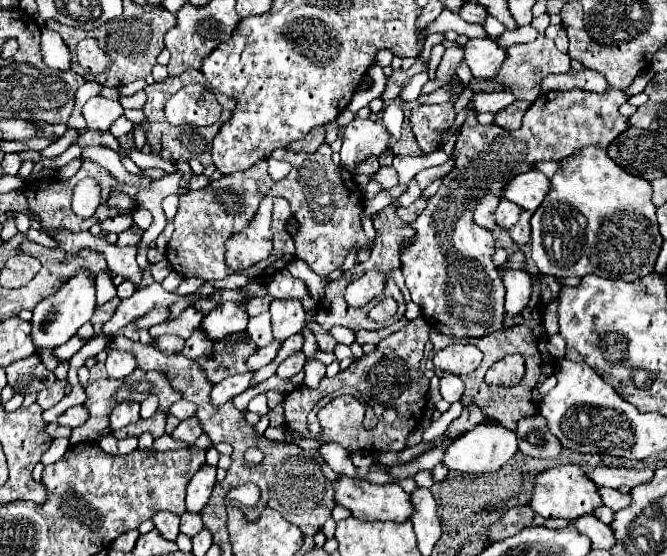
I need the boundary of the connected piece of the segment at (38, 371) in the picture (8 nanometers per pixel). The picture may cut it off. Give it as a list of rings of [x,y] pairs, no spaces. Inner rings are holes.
[[[31,355],[19,361],[13,361],[5,367],[7,381],[13,387],[15,393],[29,395],[29,393],[41,393],[43,389],[51,387],[55,383],[55,375],[43,365],[41,357]]]

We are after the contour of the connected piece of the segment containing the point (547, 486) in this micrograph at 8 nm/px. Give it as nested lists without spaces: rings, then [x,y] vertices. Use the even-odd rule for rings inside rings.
[[[565,463],[565,465],[557,465],[553,469],[547,469],[535,475],[533,497],[531,497],[529,507],[547,519],[563,517],[567,521],[573,521],[577,517],[583,517],[585,513],[593,513],[597,505],[601,505],[597,485],[593,485],[593,481],[589,481],[575,465]]]

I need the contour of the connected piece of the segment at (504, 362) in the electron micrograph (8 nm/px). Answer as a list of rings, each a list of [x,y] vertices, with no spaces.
[[[505,355],[503,359],[495,361],[487,375],[485,375],[485,381],[489,385],[517,385],[517,381],[521,381],[523,377],[523,371],[525,371],[525,365],[523,365],[523,357],[521,355]]]

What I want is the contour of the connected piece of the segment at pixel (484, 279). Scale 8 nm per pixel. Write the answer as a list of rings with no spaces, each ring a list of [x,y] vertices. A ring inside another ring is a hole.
[[[583,89],[549,91],[539,95],[539,99],[529,107],[529,111],[523,117],[523,125],[517,131],[505,131],[499,125],[481,125],[477,123],[475,115],[467,117],[455,141],[455,167],[441,179],[441,187],[429,199],[425,211],[411,223],[411,227],[415,229],[413,239],[401,245],[401,271],[405,277],[405,285],[411,293],[413,303],[421,307],[423,317],[429,321],[431,329],[449,337],[483,337],[503,327],[505,287],[501,273],[493,265],[495,239],[491,231],[479,227],[473,221],[473,211],[477,203],[487,193],[501,195],[505,185],[515,175],[533,169],[537,161],[561,161],[589,145],[607,149],[611,141],[617,139],[629,127],[629,121],[619,113],[619,107],[627,103],[627,99],[629,97],[617,89],[609,89],[607,93],[593,93]]]

